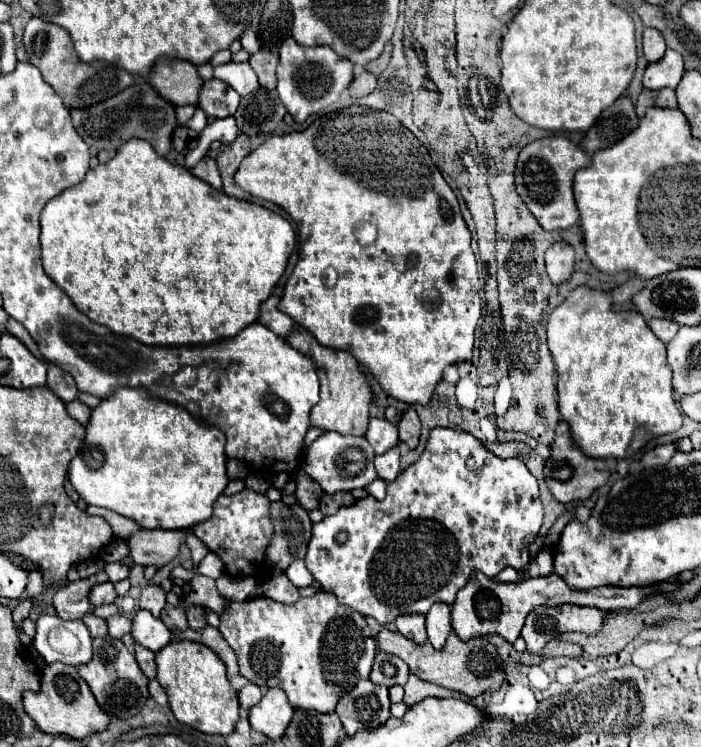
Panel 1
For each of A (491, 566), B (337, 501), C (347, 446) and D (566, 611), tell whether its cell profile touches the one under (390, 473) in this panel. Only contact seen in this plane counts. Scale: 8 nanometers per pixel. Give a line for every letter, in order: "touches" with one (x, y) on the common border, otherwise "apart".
A: touches (395, 477)
B: apart
C: touches (375, 467)
D: apart

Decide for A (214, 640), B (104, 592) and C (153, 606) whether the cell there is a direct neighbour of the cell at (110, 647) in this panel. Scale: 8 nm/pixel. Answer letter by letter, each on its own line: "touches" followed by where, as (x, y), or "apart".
A: apart
B: apart
C: apart

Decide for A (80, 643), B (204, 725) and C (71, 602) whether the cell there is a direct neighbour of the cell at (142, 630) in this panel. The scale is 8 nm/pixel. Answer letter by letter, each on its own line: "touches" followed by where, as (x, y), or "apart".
A: apart
B: touches (164, 646)
C: apart

